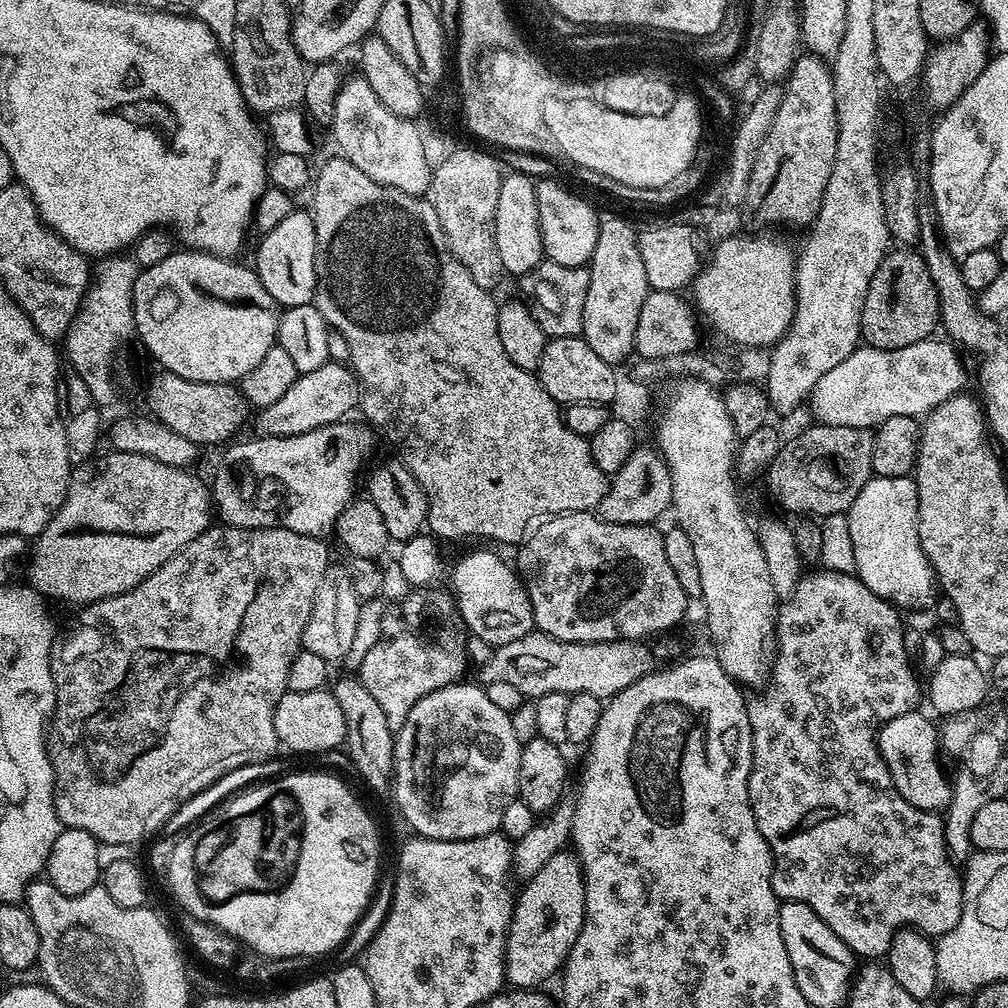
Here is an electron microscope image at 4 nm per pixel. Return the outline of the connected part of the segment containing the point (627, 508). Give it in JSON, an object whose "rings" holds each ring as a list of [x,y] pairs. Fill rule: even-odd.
{"rings":[[[637,446],[632,449],[626,466],[622,466],[622,470],[618,470],[611,477],[598,515],[607,524],[652,524],[664,511],[669,511],[671,503],[672,479],[668,473],[667,462],[655,447]]]}

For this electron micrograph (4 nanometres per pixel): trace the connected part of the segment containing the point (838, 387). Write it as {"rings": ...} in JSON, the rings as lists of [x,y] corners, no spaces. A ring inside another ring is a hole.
{"rings":[[[936,339],[914,342],[901,349],[857,347],[813,386],[810,403],[815,419],[830,426],[875,429],[886,418],[927,416],[943,400],[959,393],[964,380],[964,364],[956,353],[957,345]]]}

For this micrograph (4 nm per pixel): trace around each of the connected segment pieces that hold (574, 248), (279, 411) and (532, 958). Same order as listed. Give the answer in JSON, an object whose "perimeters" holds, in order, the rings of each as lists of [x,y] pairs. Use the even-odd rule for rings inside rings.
{"perimeters":[[[[540,178],[535,181],[538,198],[538,222],[547,259],[558,266],[571,268],[585,267],[598,246],[598,230],[601,217],[580,196],[575,196],[568,188],[563,188],[556,178]]],[[[347,363],[323,364],[318,366],[318,370],[297,375],[294,386],[290,386],[290,390],[286,390],[286,394],[282,394],[274,406],[259,409],[255,413],[255,435],[293,436],[327,424],[336,424],[339,420],[351,417],[352,411],[357,411],[361,395],[360,379]]],[[[562,850],[538,870],[523,885],[520,896],[515,897],[512,921],[508,927],[508,937],[504,947],[504,975],[507,983],[516,990],[536,990],[543,980],[563,969],[568,951],[574,946],[578,934],[584,925],[584,873],[580,871],[580,862],[571,851]]]]}

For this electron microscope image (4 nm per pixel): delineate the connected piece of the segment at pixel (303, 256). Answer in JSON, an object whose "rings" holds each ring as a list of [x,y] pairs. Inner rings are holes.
{"rings":[[[293,210],[274,230],[263,233],[260,249],[256,252],[254,271],[266,286],[266,294],[274,298],[281,309],[306,306],[316,299],[316,227],[307,211]]]}

